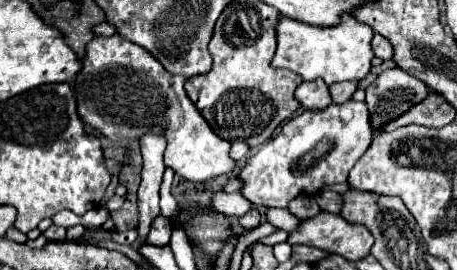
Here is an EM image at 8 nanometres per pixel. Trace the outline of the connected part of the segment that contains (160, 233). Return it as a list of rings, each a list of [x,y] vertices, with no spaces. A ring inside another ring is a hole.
[[[165,216],[155,218],[155,224],[151,224],[151,230],[149,230],[145,242],[153,244],[153,246],[167,246],[169,238],[171,238],[171,222]]]

